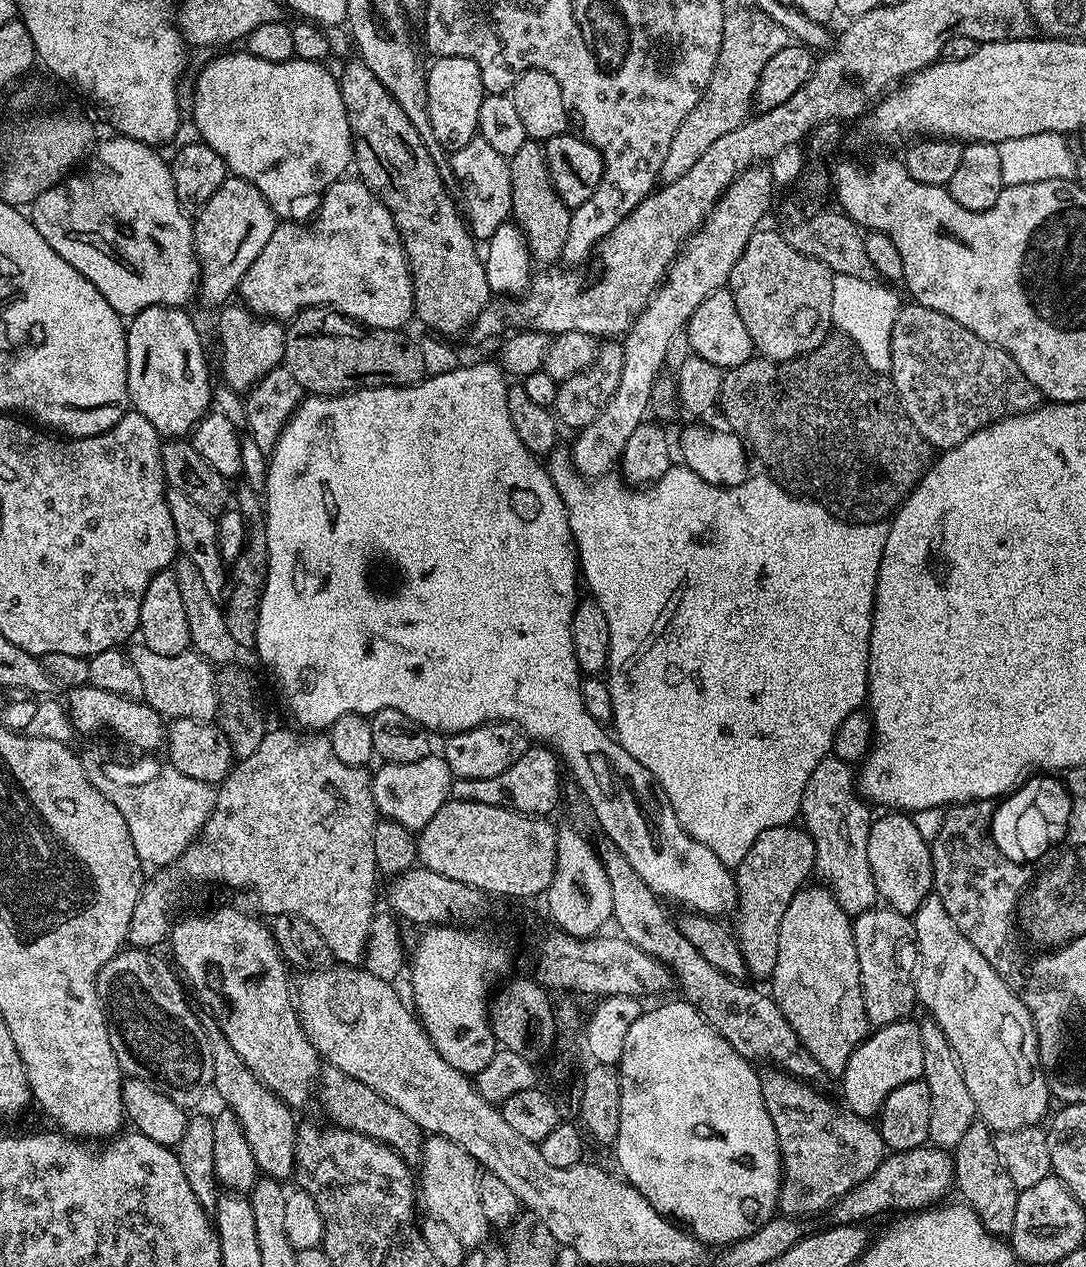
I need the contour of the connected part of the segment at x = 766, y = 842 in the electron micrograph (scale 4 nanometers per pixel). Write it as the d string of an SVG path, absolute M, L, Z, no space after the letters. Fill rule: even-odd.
M783 824L762 830L746 858L742 858L735 868L734 935L753 977L771 977L774 962L778 962L778 930L782 926L782 914L786 914L786 906L790 906L794 894L805 887L807 880L804 879L813 875L815 867L816 851L808 831L800 826Z

